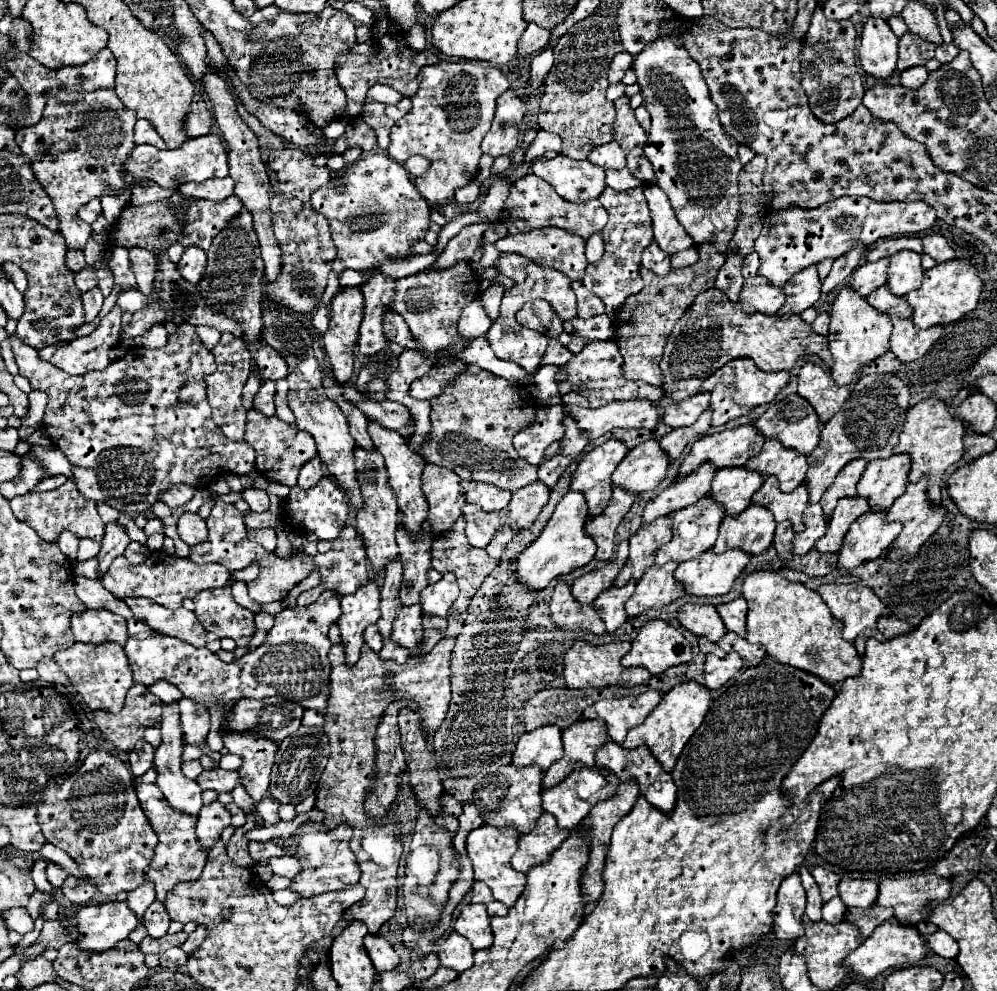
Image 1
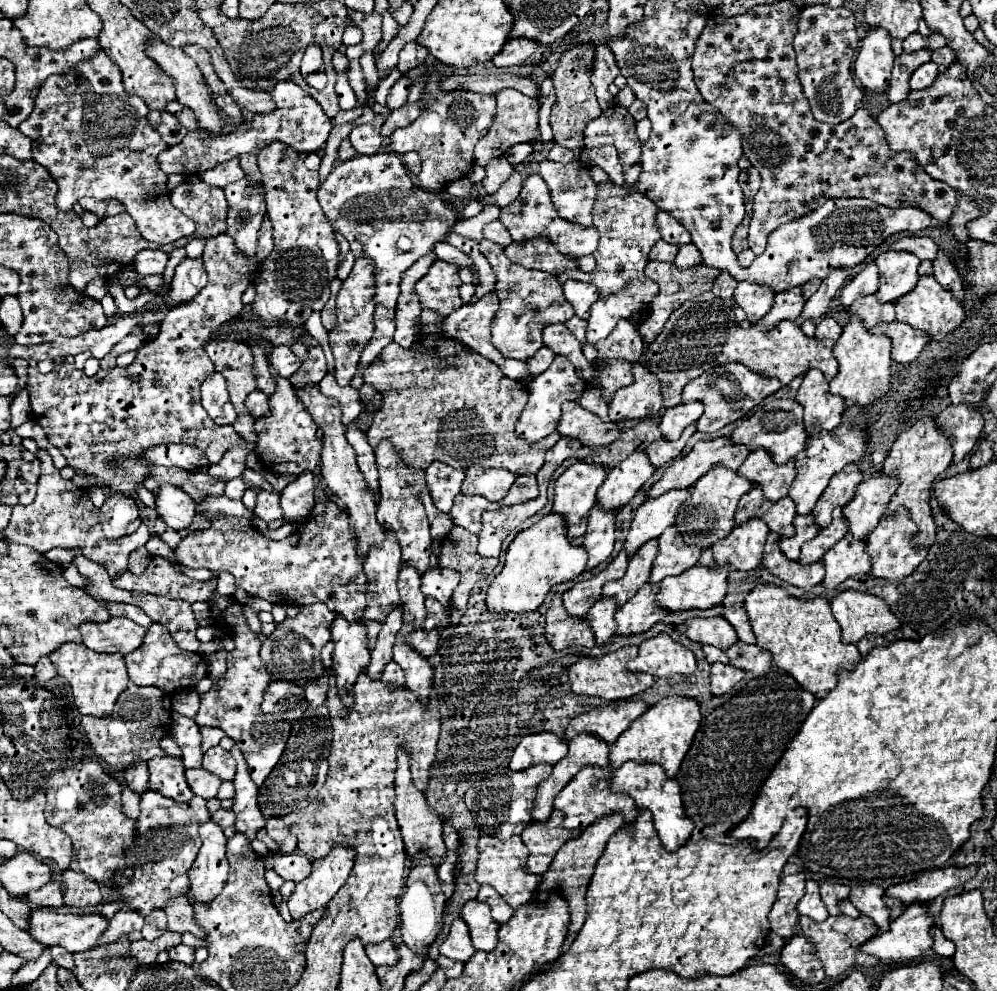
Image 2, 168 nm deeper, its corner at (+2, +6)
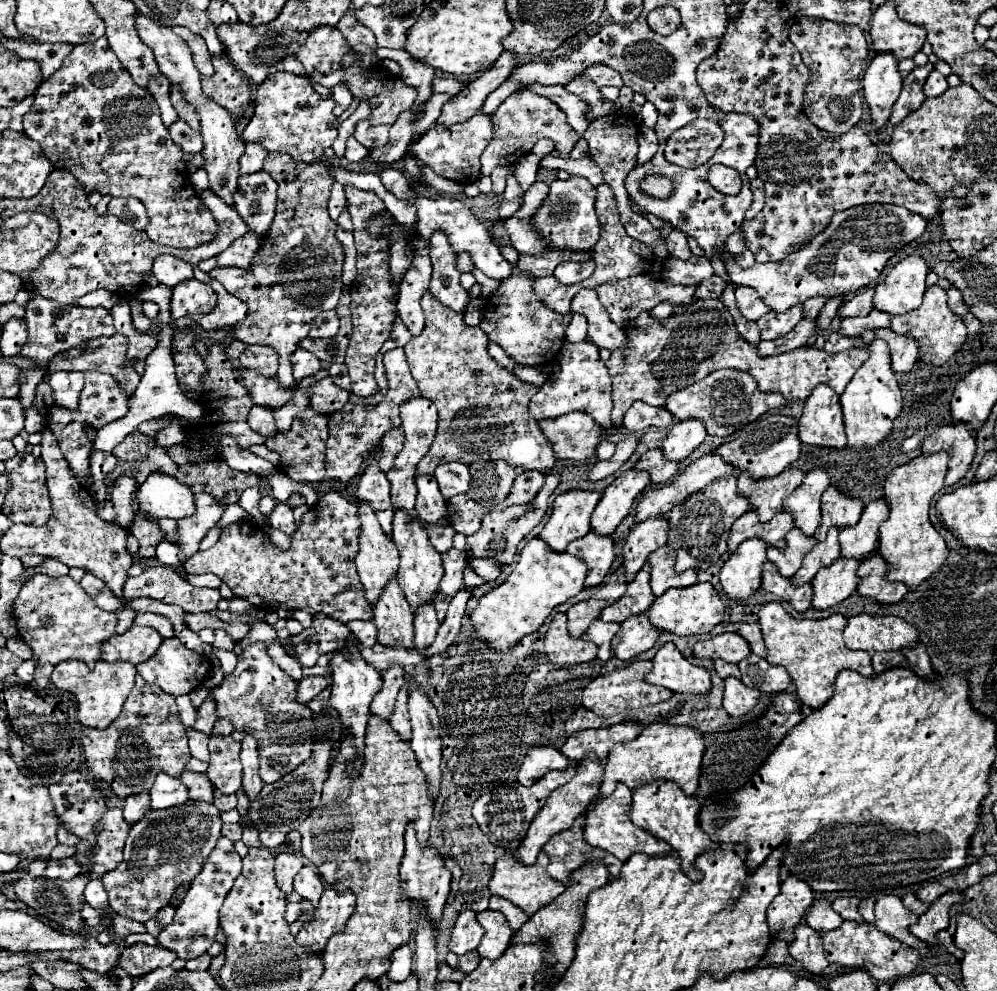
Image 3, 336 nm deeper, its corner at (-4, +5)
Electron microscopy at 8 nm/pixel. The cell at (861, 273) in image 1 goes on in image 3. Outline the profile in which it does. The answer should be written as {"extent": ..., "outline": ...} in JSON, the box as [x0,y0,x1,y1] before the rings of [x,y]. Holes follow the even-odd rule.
{"extent":[838,287,874,317],"outline":[[[874,287],[862,289],[858,295],[854,295],[848,303],[844,303],[838,311],[840,317],[858,317],[858,315],[868,315],[872,307],[872,297],[874,297]]]}

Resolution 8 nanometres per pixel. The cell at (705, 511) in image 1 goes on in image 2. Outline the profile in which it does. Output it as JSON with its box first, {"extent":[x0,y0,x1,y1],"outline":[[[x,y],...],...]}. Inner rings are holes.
{"extent":[650,526,700,584],"outline":[[[670,526],[660,538],[658,538],[658,554],[652,564],[650,582],[658,584],[666,576],[678,576],[686,572],[690,566],[694,566],[700,558],[698,546],[688,546],[682,540],[682,534]]]}

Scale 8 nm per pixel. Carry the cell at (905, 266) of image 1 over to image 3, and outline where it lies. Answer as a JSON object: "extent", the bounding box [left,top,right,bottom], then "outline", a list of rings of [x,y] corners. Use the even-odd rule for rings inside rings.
{"extent":[874,255,928,315],"outline":[[[916,255],[898,261],[890,273],[878,281],[874,307],[890,315],[902,315],[920,307],[928,271],[926,261]]]}

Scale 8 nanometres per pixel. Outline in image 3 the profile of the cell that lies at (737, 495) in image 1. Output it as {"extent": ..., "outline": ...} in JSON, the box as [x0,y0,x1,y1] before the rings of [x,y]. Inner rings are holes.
{"extent":[668,477,750,571],"outline":[[[722,477],[712,481],[702,491],[690,495],[682,505],[676,505],[670,511],[670,533],[668,541],[674,539],[676,547],[676,571],[686,569],[706,569],[720,561],[728,553],[728,531],[740,515],[744,515],[750,509],[748,499],[738,493],[736,477]]]}

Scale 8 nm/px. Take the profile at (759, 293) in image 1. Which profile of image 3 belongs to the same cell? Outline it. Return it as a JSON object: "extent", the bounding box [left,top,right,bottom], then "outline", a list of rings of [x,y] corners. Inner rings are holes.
{"extent":[736,287,770,321],"outline":[[[736,287],[736,305],[740,313],[750,321],[758,321],[764,317],[764,313],[770,313],[770,307],[750,287]]]}

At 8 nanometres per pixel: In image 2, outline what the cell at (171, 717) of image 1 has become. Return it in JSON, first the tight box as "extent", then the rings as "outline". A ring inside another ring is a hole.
{"extent":[148,758,194,802],"outline":[[[154,758],[148,762],[148,772],[150,790],[176,802],[190,802],[194,798],[194,792],[190,790],[190,786],[186,786],[184,766],[180,758]]]}

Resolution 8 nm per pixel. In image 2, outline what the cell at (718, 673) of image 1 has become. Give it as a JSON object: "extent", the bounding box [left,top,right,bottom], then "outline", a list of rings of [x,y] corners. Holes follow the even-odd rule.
{"extent":[712,664,744,696],"outline":[[[712,664],[712,694],[722,696],[728,694],[740,680],[744,678],[744,672],[730,664]]]}

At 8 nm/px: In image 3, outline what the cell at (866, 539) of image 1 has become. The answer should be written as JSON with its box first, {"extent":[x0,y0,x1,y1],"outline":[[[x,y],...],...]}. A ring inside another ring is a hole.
{"extent":[812,557,860,609],"outline":[[[838,557],[832,565],[822,567],[812,581],[814,587],[812,605],[816,609],[826,609],[850,597],[856,591],[856,583],[860,583],[860,577],[856,575],[858,565],[860,561],[856,559]]]}

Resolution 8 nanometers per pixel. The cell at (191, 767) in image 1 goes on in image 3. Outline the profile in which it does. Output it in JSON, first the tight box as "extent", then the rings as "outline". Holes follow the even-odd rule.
{"extent":[186,729,210,763],"outline":[[[188,729],[186,733],[188,733],[188,743],[190,743],[192,757],[208,763],[208,755],[210,755],[210,751],[208,751],[208,739],[210,739],[210,735],[206,735],[202,731],[196,731],[196,729]]]}

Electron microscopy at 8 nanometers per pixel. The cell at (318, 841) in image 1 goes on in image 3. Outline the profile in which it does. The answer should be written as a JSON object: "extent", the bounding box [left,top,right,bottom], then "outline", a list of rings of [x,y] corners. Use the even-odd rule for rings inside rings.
{"extent":[296,885,356,955],"outline":[[[326,885],[320,903],[312,913],[312,921],[302,923],[302,929],[296,935],[298,945],[320,955],[328,937],[346,925],[354,911],[354,903],[356,895],[352,895],[348,889],[340,891],[332,885]]]}

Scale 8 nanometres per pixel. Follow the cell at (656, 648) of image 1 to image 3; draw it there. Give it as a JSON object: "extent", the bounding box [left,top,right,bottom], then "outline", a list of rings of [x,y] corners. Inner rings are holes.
{"extent":[644,643,710,693],"outline":[[[664,643],[652,663],[652,671],[644,677],[646,683],[680,693],[706,693],[710,689],[708,669],[692,665],[674,643]]]}

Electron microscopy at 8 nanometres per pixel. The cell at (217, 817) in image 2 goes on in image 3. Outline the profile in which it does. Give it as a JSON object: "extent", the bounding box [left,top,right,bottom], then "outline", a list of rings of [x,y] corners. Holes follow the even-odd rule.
{"extent":[222,823,242,841],"outline":[[[224,823],[224,825],[222,825],[222,835],[228,837],[230,841],[238,841],[240,835],[242,835],[240,823]]]}

